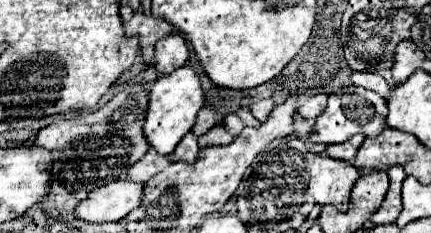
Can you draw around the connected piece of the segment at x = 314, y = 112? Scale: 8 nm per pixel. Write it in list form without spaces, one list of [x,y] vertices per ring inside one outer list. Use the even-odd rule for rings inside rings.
[[[315,94],[315,96],[309,96],[301,102],[301,106],[297,108],[299,116],[303,118],[309,118],[309,120],[315,120],[317,116],[321,116],[321,112],[325,110],[325,104],[327,104],[327,94]]]

